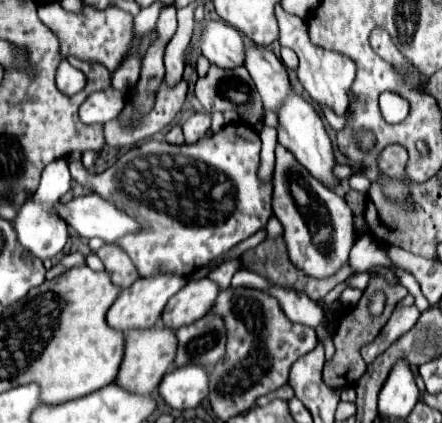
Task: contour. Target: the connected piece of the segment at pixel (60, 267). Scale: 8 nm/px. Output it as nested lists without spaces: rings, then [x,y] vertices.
[[[71,252],[71,254],[67,254],[53,270],[47,272],[47,278],[51,280],[51,278],[55,278],[57,274],[61,274],[61,272],[73,268],[73,266],[85,266],[85,256],[83,256],[81,252]]]

